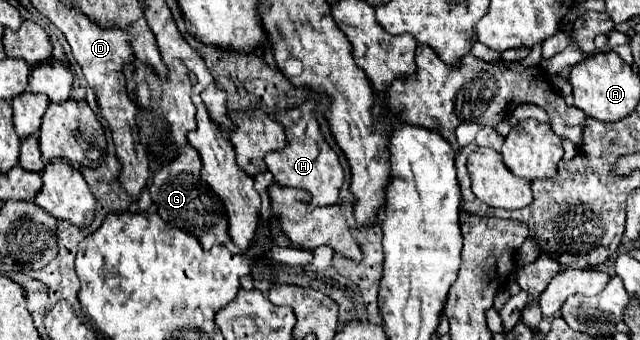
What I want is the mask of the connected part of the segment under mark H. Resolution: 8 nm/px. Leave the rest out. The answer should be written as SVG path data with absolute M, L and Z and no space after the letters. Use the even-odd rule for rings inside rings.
M306 101L294 111L282 111L274 115L274 119L286 131L286 147L282 151L272 151L264 159L274 181L282 187L296 187L308 191L312 205L336 205L340 187L344 183L344 169L338 161L338 155L330 149L330 145L320 133L318 121L314 117L314 103Z

